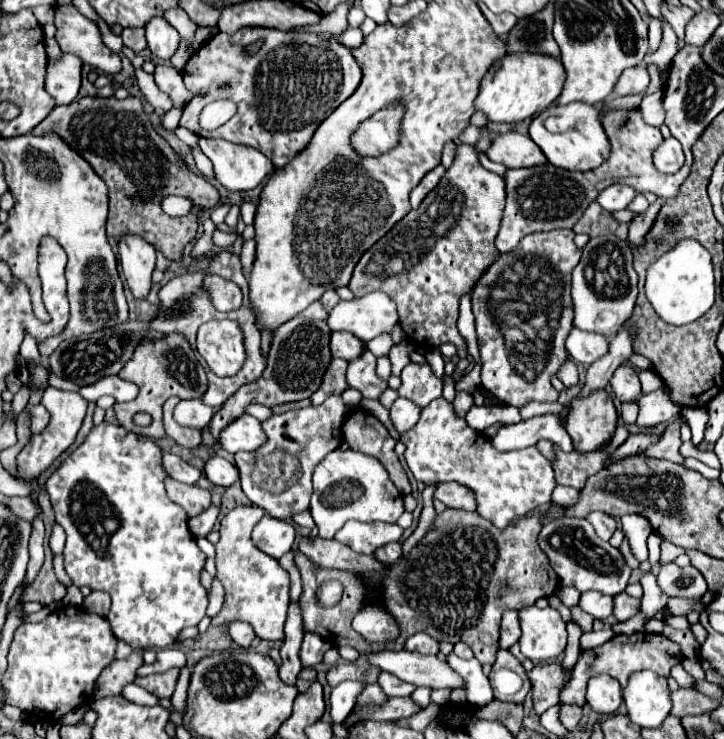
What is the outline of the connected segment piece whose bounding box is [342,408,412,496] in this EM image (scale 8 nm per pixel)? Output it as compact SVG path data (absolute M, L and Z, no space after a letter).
M362 408L354 410L350 414L350 418L344 422L342 434L352 450L360 450L364 454L378 458L384 464L384 468L388 470L396 488L404 496L408 496L412 492L410 480L394 452L396 440L388 434L388 430L370 412L366 412Z

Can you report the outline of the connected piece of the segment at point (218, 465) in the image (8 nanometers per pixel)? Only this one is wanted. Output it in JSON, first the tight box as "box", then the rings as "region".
{"box":[204,456,238,486],"region":[[[214,456],[206,462],[204,474],[210,480],[210,484],[216,486],[232,486],[238,480],[238,468],[220,456]]]}

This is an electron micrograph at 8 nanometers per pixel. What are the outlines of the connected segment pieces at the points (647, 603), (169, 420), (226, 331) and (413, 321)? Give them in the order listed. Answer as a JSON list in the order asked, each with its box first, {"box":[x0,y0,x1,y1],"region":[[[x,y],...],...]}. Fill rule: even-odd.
[{"box":[640,572,668,616],"region":[[[652,572],[644,574],[644,578],[640,580],[642,588],[644,588],[644,596],[642,596],[642,610],[646,610],[646,614],[654,616],[658,610],[666,608],[668,596],[662,592],[662,588],[656,582],[656,576]]]},{"box":[164,398,202,448],"region":[[[170,398],[164,406],[164,428],[166,434],[170,436],[172,440],[176,440],[180,446],[184,448],[198,448],[202,438],[200,438],[200,430],[188,430],[186,426],[180,426],[172,412],[174,412],[174,406],[180,402],[180,398]]]},{"box":[196,320,244,376],"region":[[[218,320],[202,324],[198,328],[196,348],[210,370],[218,376],[230,376],[244,364],[242,332],[236,322]]]},{"box":[352,144,504,358],"region":[[[462,144],[456,150],[456,158],[452,166],[446,170],[444,178],[438,182],[438,186],[428,192],[428,196],[420,202],[416,210],[410,210],[400,222],[394,224],[394,228],[380,238],[370,250],[364,252],[360,262],[354,268],[352,274],[352,292],[354,296],[364,296],[376,290],[386,292],[398,306],[400,326],[410,342],[414,342],[420,348],[438,348],[444,342],[452,342],[457,348],[460,358],[468,356],[466,340],[460,336],[456,328],[458,320],[458,306],[460,298],[464,294],[470,294],[480,280],[480,276],[498,260],[500,252],[494,246],[494,238],[502,220],[504,210],[504,180],[502,176],[488,172],[480,162],[474,146]],[[392,260],[402,260],[402,272],[396,272],[392,268]]]}]

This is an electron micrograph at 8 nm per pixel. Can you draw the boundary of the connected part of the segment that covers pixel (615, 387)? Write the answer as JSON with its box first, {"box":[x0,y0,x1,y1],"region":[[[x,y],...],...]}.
{"box":[610,366,642,402],"region":[[[620,366],[610,378],[610,386],[620,402],[636,402],[642,396],[638,374],[630,366]]]}

